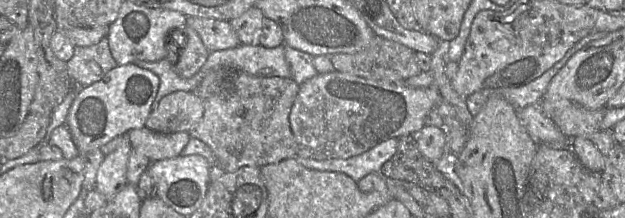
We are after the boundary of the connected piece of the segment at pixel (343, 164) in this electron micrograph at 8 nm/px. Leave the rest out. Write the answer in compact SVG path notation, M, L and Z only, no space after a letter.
M391 138L360 155L347 159L315 160L303 157L295 157L295 159L307 169L341 172L351 177L357 183L370 173L381 173L382 165L396 153L398 139Z

